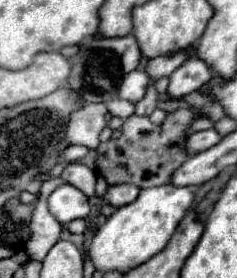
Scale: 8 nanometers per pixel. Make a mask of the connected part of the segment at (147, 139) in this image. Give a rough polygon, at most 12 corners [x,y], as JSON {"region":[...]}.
{"region":[[197,108],[163,124],[131,114],[101,142],[95,172],[107,184],[167,184],[185,162]]}

